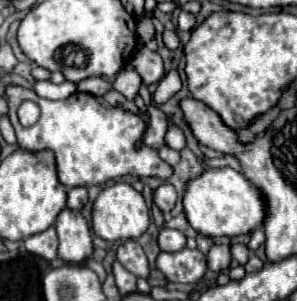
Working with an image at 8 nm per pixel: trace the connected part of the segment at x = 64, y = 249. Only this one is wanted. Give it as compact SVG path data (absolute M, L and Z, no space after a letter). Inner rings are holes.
M63 209L57 217L59 259L65 263L81 265L93 255L91 229L79 211Z

